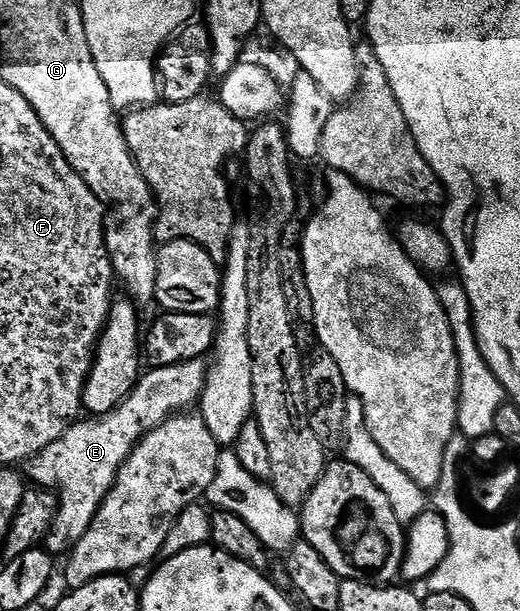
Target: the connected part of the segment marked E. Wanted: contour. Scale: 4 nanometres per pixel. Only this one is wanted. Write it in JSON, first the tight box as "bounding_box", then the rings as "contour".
{"bounding_box":[25,358,208,555],"contour":[[[194,358],[172,366],[157,366],[136,382],[131,394],[115,410],[92,417],[91,422],[77,420],[49,448],[37,452],[25,463],[25,474],[36,487],[54,490],[59,495],[59,511],[45,539],[48,554],[66,555],[82,540],[89,524],[97,516],[105,496],[115,487],[121,468],[135,446],[151,430],[168,418],[192,409],[203,397],[207,386],[208,363]]]}

